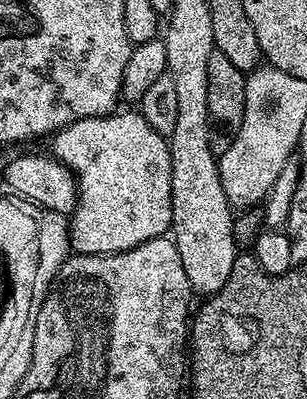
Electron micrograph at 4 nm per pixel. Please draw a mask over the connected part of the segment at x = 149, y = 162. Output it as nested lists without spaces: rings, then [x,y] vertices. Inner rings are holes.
[[[120,109],[111,115],[103,115],[103,117],[79,119],[71,123],[69,127],[63,127],[61,131],[57,131],[50,139],[52,158],[59,161],[59,163],[66,164],[71,169],[72,174],[76,176],[76,209],[70,216],[70,247],[77,255],[113,255],[114,253],[129,251],[151,239],[167,236],[172,225],[172,186],[170,185],[172,170],[170,169],[168,139],[154,129],[150,129],[148,122],[140,116],[139,110],[124,110],[128,111]]]

